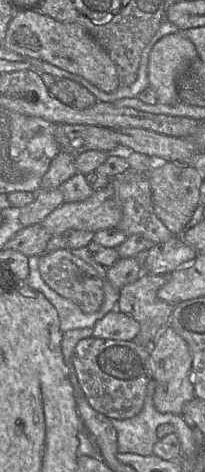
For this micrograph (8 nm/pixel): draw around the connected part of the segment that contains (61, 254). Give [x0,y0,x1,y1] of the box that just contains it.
[38,249,104,313]

